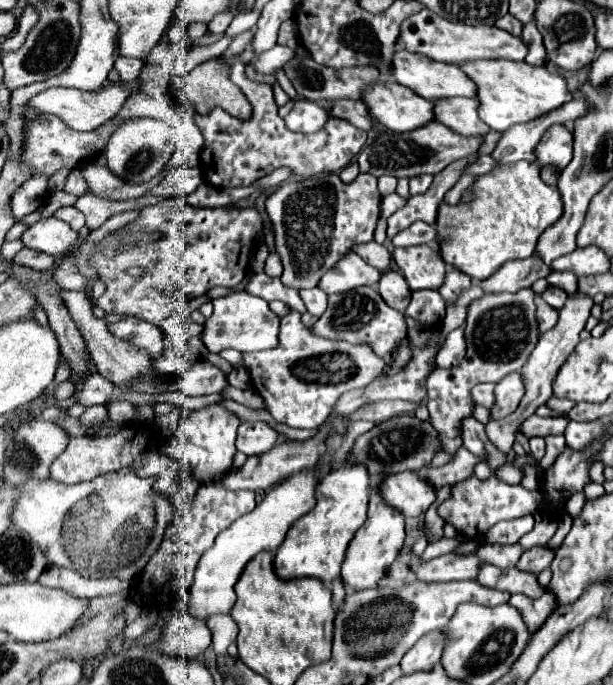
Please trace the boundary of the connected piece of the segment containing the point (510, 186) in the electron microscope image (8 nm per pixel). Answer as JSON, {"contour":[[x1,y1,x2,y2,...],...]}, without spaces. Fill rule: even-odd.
{"contour":[[534,162,514,164,514,168,494,168,492,172,476,178,474,204,448,206,442,202,442,208,438,212,438,236,450,236,450,244,446,244,446,248,440,248,440,254,444,262,462,268,462,272,474,280,484,280,486,276,492,276,504,262,532,256,540,234,560,220,562,210,564,206,558,188,544,184,540,178,540,168]]}

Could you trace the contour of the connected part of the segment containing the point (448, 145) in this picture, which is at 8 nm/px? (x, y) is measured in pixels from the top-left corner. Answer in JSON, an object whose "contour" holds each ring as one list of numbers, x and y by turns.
{"contour":[[434,122,434,124,426,124,426,128,418,128,414,132,402,132,402,134,384,132,384,134,380,134,374,140,374,144,362,148,362,152,358,156,358,166,360,166,360,172,374,174,376,178,382,174,392,174,396,178,438,174,438,172,442,172,442,168,446,168,454,160,474,154,480,144,482,144,482,140,478,140,478,138,458,136,448,126]]}

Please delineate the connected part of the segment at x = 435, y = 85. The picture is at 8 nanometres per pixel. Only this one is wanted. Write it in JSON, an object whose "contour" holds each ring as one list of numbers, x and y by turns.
{"contour":[[398,50,394,54,394,74,392,78,418,92,418,96,426,96,426,100,442,100,442,98,452,98,452,96,466,96,466,98,476,98,476,84,454,64,442,64,436,60,430,60,426,56,414,56,406,50]]}

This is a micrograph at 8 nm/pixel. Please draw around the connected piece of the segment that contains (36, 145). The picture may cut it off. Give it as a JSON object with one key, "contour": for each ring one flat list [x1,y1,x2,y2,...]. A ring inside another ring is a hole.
{"contour":[[42,114,38,118,38,124,28,126,28,138,26,138,26,150,24,150,24,162,28,166,32,166,32,174,42,172,44,176,52,176,56,170,60,168,76,168,80,162,88,162,92,160,98,152,104,150,110,134,114,132,114,128,118,128,120,120,114,118,110,122,106,122,106,126,96,128,92,132,78,132,72,130,70,126,62,124,62,120,58,116,52,114]]}

